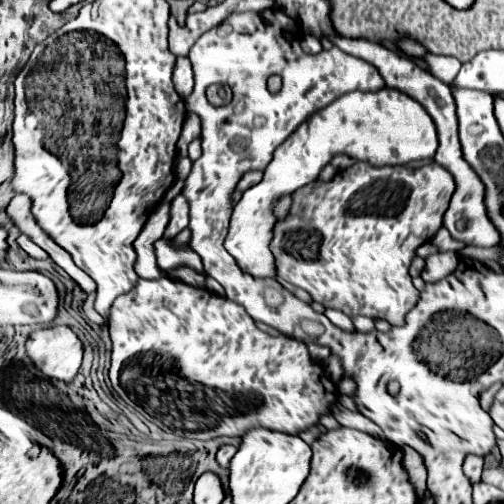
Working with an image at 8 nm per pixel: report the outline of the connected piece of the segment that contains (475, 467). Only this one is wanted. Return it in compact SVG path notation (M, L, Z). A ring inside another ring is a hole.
M467 455L463 461L463 473L469 477L471 483L481 481L481 471L483 471L483 457L479 455Z

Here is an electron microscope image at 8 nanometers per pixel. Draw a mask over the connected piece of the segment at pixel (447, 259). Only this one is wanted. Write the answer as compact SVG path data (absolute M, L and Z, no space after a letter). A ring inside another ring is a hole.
M443 251L443 253L435 253L435 255L429 255L425 259L425 269L421 273L421 279L425 283L433 283L433 281L439 281L443 277L447 277L449 273L455 271L459 259L457 259L457 253L455 251Z

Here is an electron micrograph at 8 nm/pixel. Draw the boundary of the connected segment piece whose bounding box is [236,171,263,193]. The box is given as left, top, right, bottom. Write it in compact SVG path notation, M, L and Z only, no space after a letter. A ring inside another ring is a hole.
M251 171L251 173L247 173L247 175L239 181L239 185L237 185L236 190L243 193L243 191L245 191L245 189L249 189L251 185L259 183L259 181L261 181L261 175L263 175L261 171Z

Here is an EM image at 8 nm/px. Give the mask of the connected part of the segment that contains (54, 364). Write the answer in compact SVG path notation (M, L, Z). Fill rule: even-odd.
M57 325L33 331L27 339L27 355L47 377L69 383L81 367L83 345L69 327Z

